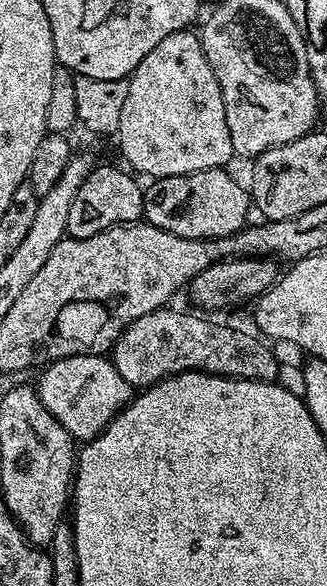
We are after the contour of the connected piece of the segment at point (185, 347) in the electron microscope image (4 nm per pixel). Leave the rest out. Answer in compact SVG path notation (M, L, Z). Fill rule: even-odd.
M161 308L150 312L146 316L138 316L134 324L130 324L120 334L115 346L110 351L110 357L114 368L133 388L147 388L163 378L169 378L175 374L181 374L187 370L201 370L203 374L217 374L223 378L245 378L246 380L258 380L259 382L275 382L280 376L281 359L271 350L273 347L267 341L261 340L255 333L247 334L236 326L223 326L220 322L211 322L203 318L203 313L183 314L173 308Z

